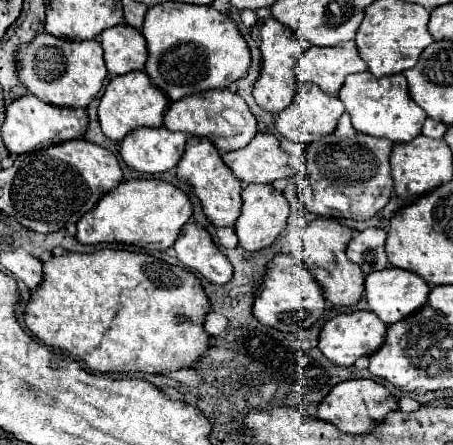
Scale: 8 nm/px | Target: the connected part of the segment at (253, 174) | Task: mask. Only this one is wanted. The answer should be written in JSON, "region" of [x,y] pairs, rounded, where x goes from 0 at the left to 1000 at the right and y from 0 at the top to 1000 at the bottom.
{"region":[[[572,297],[541,333],[501,342],[492,364],[532,409],[603,413],[607,404],[638,400],[647,391],[638,351],[616,333],[616,319],[603,301]]]}

